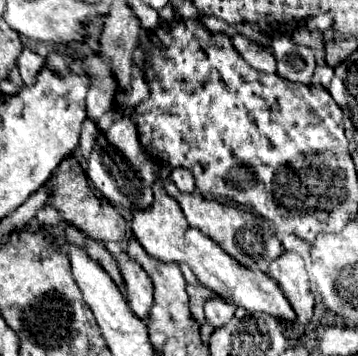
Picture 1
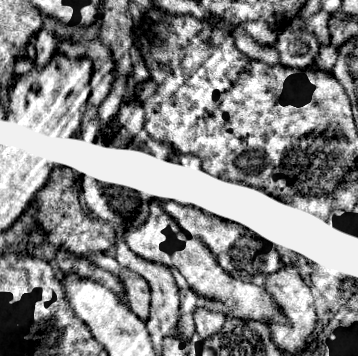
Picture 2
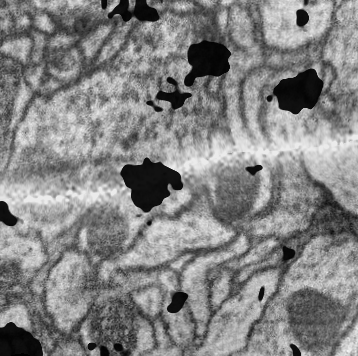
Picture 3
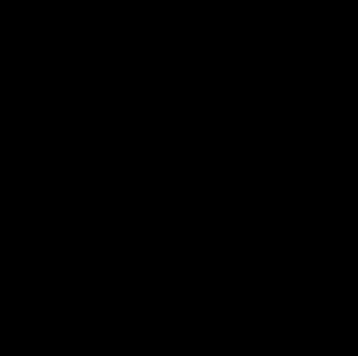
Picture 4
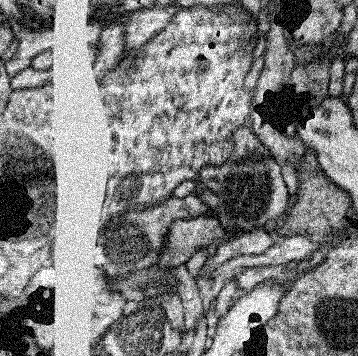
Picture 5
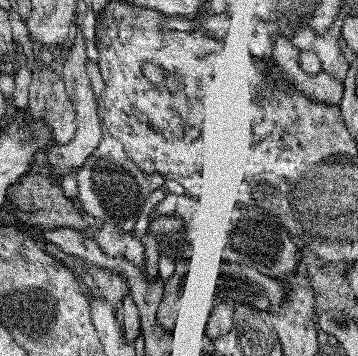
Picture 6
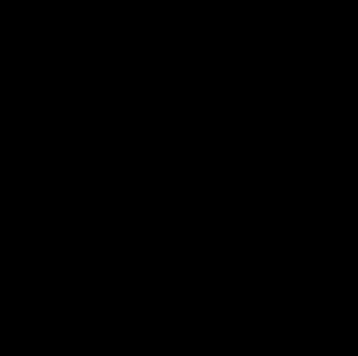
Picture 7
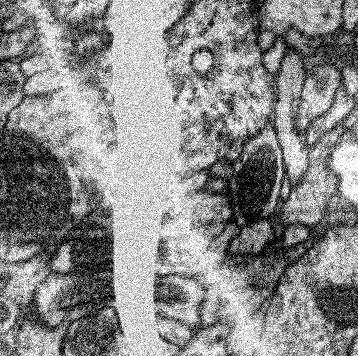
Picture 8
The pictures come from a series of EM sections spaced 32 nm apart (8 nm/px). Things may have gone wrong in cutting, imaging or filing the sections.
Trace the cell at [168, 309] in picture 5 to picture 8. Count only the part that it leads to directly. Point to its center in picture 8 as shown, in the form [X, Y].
[171, 329]

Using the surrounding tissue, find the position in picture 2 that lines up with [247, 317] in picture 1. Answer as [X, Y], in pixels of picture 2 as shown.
[238, 328]

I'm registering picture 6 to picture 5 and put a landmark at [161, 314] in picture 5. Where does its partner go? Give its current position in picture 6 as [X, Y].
[237, 318]

